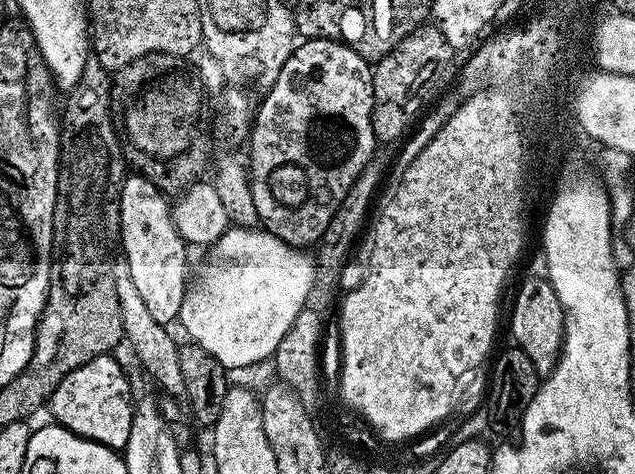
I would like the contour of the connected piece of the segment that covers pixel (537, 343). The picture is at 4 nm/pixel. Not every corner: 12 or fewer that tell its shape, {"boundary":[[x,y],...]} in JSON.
{"boundary":[[544,276],[513,297],[512,344],[552,373],[565,309]]}

